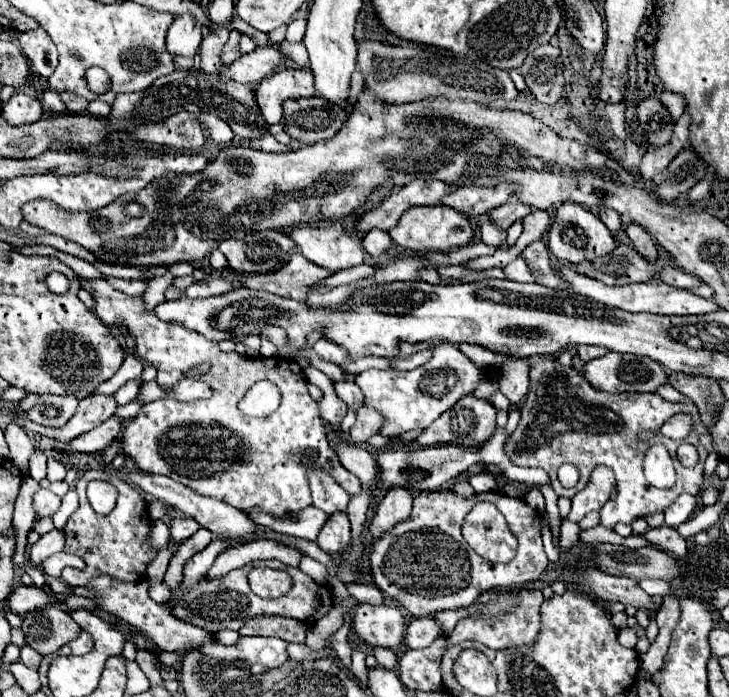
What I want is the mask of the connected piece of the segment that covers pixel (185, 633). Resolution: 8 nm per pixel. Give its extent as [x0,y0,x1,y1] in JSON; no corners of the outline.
[87,576,215,652]

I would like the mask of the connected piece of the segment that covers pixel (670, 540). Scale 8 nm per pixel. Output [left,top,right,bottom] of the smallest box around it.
[644,525,686,560]

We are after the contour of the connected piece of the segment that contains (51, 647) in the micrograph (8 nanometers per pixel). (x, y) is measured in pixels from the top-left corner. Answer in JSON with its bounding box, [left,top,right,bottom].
[23,604,81,656]

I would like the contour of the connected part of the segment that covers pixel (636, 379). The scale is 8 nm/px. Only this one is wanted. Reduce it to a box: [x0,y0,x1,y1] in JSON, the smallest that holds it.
[583,352,669,394]

